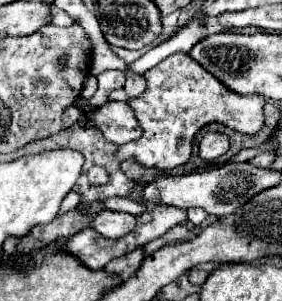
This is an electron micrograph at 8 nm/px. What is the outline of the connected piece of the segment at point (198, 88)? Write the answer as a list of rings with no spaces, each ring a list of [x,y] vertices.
[[[174,53],[144,73],[148,89],[142,97],[130,99],[144,135],[132,143],[126,143],[118,151],[118,159],[136,157],[144,167],[174,169],[190,159],[194,135],[208,123],[222,123],[238,133],[258,133],[264,125],[264,99],[260,95],[242,97],[218,83],[208,71],[198,67],[188,53]]]

